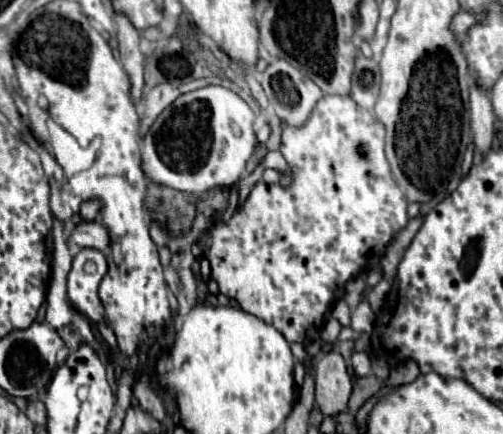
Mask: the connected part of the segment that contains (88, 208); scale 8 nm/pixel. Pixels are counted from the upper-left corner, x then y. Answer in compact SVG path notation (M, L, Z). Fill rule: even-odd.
M84 201L84 203L80 205L80 215L82 215L84 221L94 221L96 215L98 215L98 205L96 205L96 201Z

